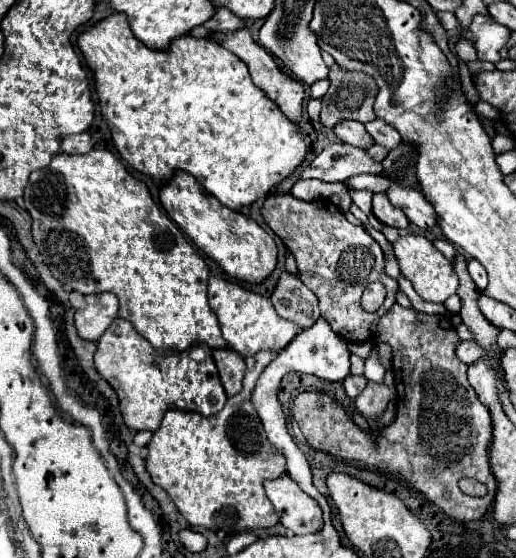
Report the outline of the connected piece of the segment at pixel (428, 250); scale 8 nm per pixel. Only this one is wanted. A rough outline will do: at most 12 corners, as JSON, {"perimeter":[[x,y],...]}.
{"perimeter":[[420,235],[394,243],[400,273],[430,303],[458,289],[452,263]]}

